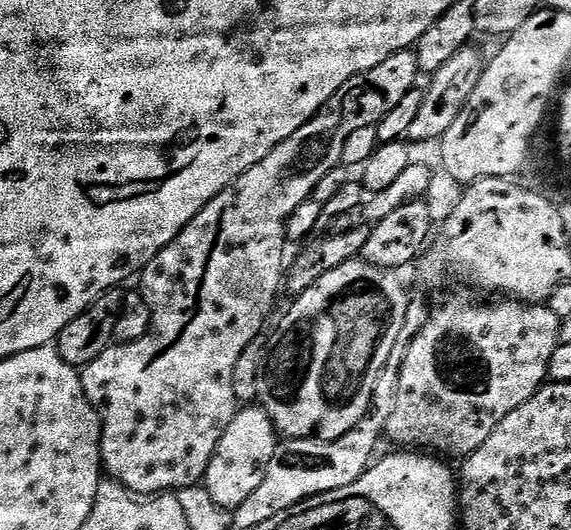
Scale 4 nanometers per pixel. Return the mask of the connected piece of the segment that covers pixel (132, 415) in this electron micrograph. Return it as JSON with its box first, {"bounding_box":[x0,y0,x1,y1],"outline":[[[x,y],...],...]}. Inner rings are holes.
{"bounding_box":[80,49,422,496],"outline":[[[406,49],[399,50],[394,56],[382,60],[382,64],[378,64],[378,68],[364,70],[358,76],[346,80],[346,84],[342,84],[342,88],[338,88],[338,92],[334,92],[334,96],[330,96],[330,100],[318,114],[315,114],[306,124],[302,124],[302,128],[298,128],[298,132],[294,132],[294,136],[282,140],[282,144],[278,144],[278,148],[274,148],[274,152],[270,152],[270,156],[266,156],[266,160],[262,160],[257,166],[250,168],[241,178],[227,186],[210,204],[206,204],[206,208],[202,208],[202,212],[198,212],[198,216],[194,216],[194,220],[190,220],[190,224],[186,224],[186,228],[182,228],[180,235],[170,244],[166,244],[166,248],[162,248],[162,252],[158,252],[158,256],[154,256],[154,260],[150,260],[150,264],[144,266],[138,278],[140,281],[138,290],[143,294],[146,304],[150,304],[152,309],[152,327],[149,328],[148,334],[142,336],[142,340],[121,342],[109,346],[106,352],[102,352],[102,356],[98,356],[98,360],[94,360],[80,370],[82,388],[92,407],[100,413],[100,427],[102,428],[100,460],[103,469],[133,494],[155,496],[165,492],[179,492],[188,486],[203,483],[204,474],[214,456],[214,448],[218,448],[218,440],[222,440],[226,428],[230,428],[230,420],[234,420],[238,409],[234,396],[234,367],[238,364],[238,356],[242,356],[242,352],[246,352],[246,344],[250,344],[250,340],[261,337],[260,329],[263,328],[264,321],[267,320],[268,313],[271,312],[280,290],[282,294],[282,283],[286,278],[284,246],[286,247],[288,237],[288,221],[290,216],[294,216],[294,208],[298,208],[298,204],[302,204],[307,198],[315,195],[318,183],[321,182],[322,176],[326,176],[326,172],[341,165],[342,148],[346,148],[346,140],[350,136],[350,132],[358,132],[358,128],[367,126],[376,127],[384,119],[386,112],[390,112],[402,101],[402,96],[406,96],[406,92],[417,89],[416,81],[419,78],[422,78],[422,71],[416,55],[411,49]]]}

